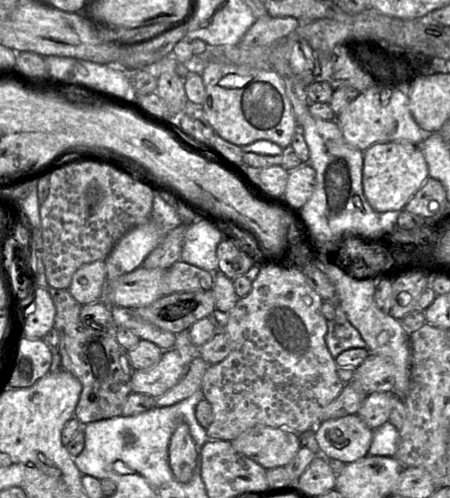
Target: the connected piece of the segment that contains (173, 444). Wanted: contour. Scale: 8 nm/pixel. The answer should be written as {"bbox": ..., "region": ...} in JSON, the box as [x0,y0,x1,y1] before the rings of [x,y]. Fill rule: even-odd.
{"bbox":[168,422,198,482],"region":[[[180,422],[174,430],[168,447],[169,465],[175,479],[189,482],[198,466],[198,450],[189,426]]]}

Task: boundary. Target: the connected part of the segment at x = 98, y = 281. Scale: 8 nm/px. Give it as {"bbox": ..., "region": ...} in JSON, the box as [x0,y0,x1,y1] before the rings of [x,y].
{"bbox":[68,260,105,305],"region":[[[97,260],[83,264],[76,270],[68,290],[81,305],[86,305],[103,299],[105,281],[105,261]]]}

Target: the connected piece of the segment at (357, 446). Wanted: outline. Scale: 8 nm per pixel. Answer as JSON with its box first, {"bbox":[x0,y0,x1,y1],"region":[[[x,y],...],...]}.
{"bbox":[315,414,373,464],"region":[[[353,414],[319,423],[315,438],[323,456],[349,464],[368,455],[373,432]]]}

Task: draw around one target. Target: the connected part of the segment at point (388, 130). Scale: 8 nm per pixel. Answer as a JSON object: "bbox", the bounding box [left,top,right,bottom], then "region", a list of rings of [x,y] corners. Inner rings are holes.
{"bbox":[335,85,431,151],"region":[[[373,85],[354,99],[338,115],[335,116],[344,140],[361,151],[378,143],[396,140],[407,140],[420,145],[431,134],[419,127],[410,109],[406,86],[382,87]]]}

